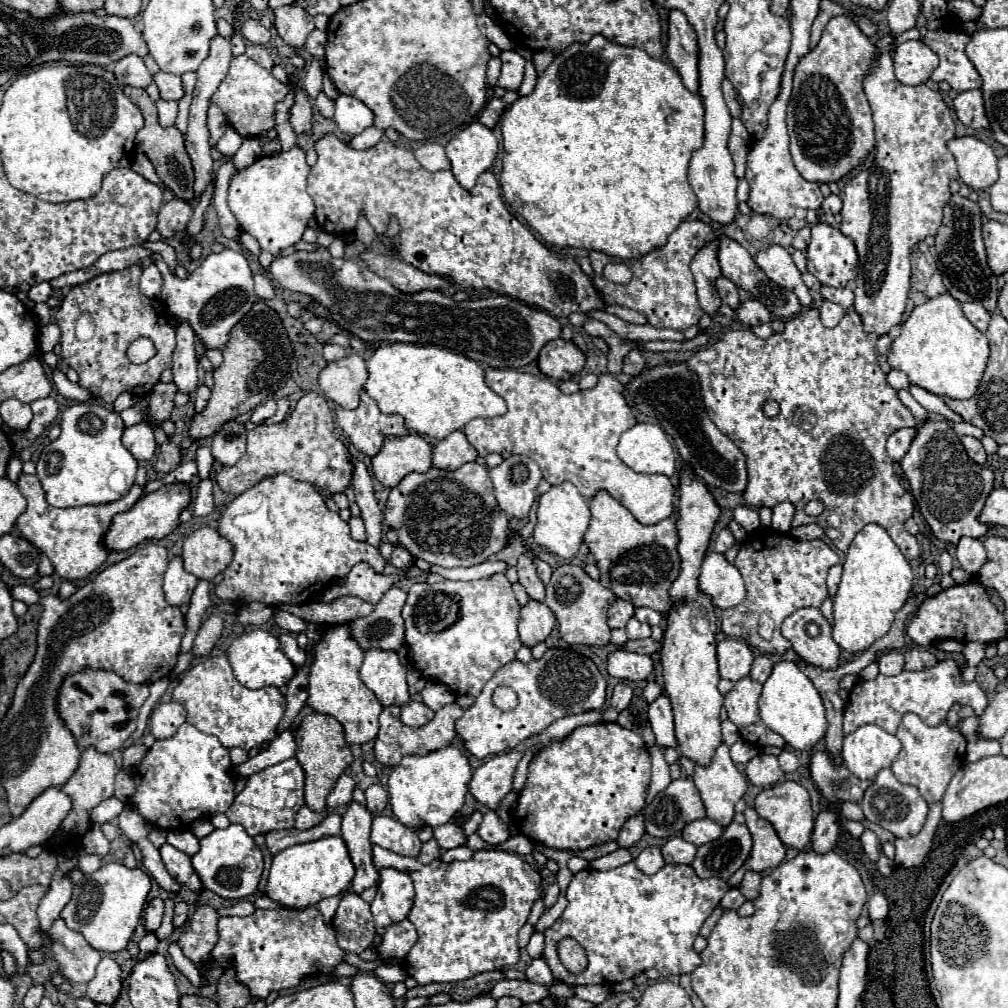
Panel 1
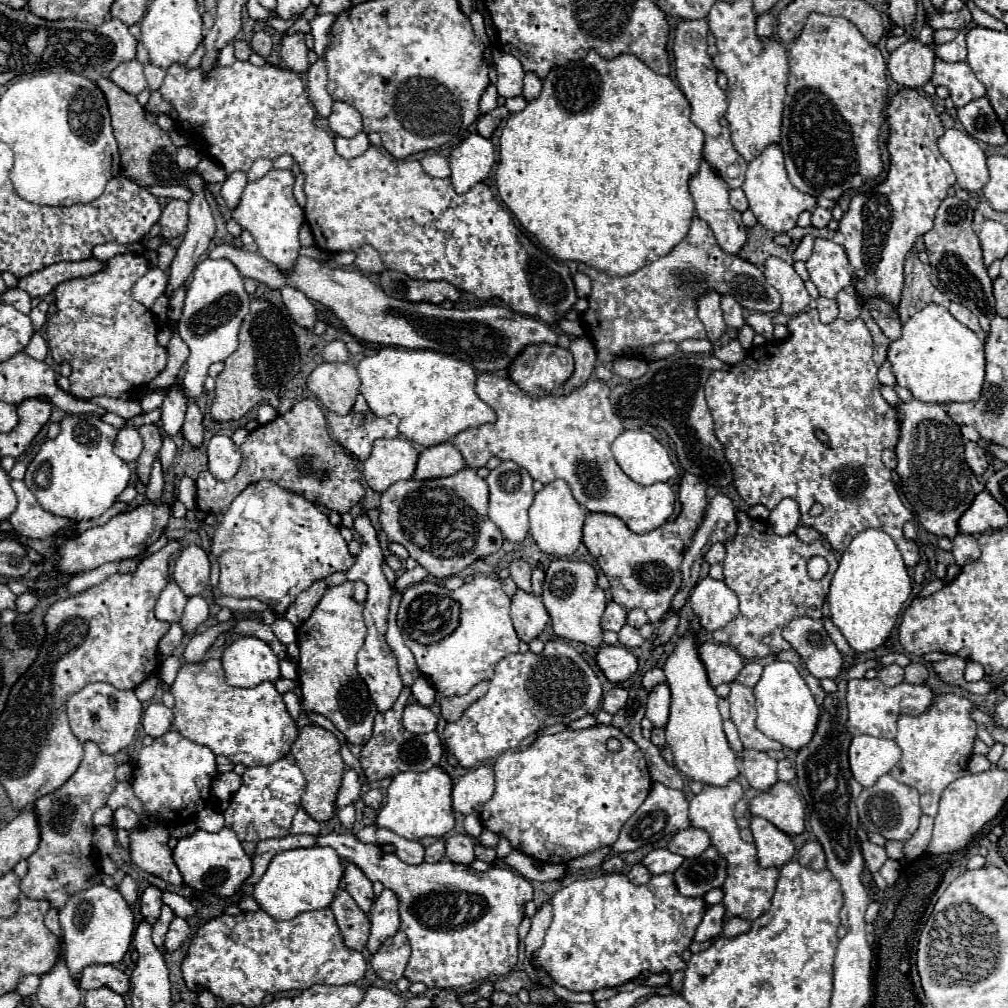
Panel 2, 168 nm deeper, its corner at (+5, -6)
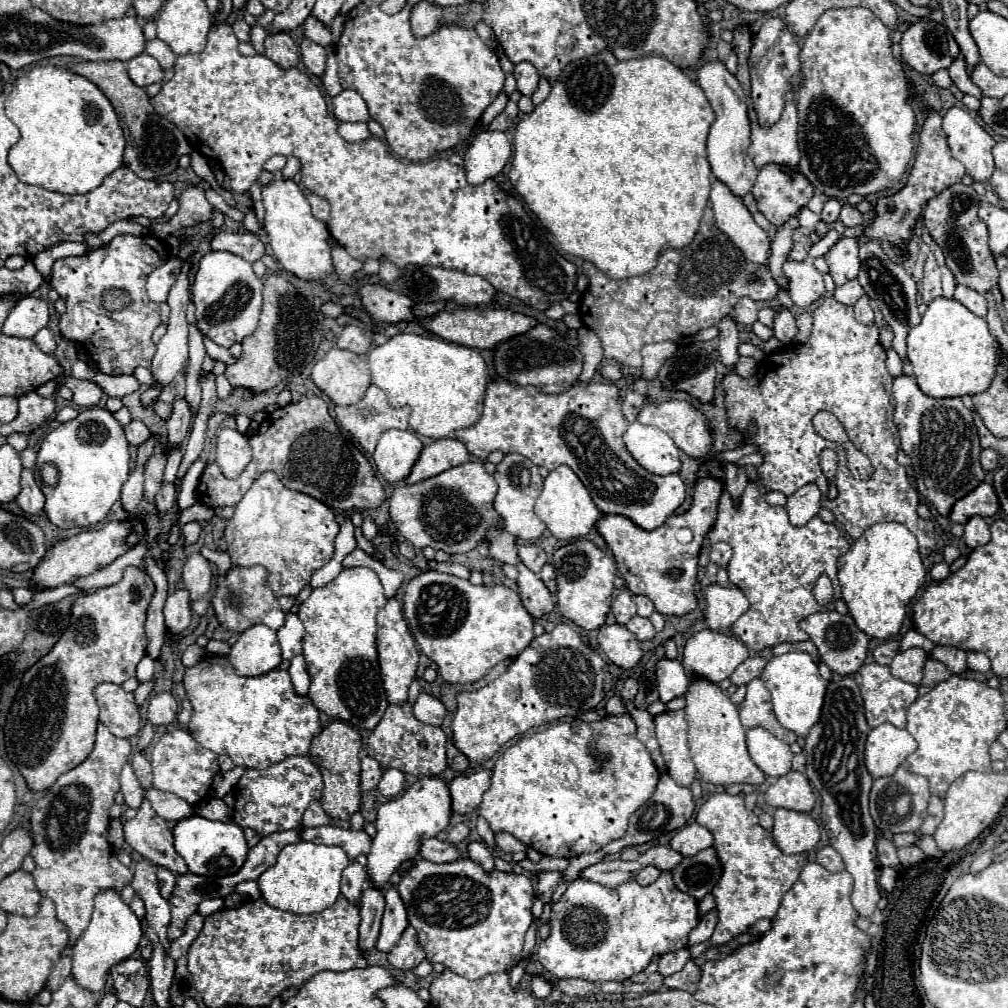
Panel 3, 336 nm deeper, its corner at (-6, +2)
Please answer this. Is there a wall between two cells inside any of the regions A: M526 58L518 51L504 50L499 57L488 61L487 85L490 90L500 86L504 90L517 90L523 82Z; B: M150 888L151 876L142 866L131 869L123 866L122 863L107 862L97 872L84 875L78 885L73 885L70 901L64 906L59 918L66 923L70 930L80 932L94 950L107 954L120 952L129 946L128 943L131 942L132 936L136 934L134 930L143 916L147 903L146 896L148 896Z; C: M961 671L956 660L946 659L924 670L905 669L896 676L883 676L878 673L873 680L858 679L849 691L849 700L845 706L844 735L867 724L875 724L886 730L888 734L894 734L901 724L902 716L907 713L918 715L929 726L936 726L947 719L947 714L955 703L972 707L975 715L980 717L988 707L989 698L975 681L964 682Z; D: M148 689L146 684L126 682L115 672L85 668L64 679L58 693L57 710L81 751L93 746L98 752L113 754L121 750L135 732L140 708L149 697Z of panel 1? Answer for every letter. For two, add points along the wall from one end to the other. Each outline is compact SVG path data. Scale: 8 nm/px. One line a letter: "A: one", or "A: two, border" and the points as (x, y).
A: two, border (499, 57), (500, 72), (497, 77), (497, 85)
B: one
C: one
D: one

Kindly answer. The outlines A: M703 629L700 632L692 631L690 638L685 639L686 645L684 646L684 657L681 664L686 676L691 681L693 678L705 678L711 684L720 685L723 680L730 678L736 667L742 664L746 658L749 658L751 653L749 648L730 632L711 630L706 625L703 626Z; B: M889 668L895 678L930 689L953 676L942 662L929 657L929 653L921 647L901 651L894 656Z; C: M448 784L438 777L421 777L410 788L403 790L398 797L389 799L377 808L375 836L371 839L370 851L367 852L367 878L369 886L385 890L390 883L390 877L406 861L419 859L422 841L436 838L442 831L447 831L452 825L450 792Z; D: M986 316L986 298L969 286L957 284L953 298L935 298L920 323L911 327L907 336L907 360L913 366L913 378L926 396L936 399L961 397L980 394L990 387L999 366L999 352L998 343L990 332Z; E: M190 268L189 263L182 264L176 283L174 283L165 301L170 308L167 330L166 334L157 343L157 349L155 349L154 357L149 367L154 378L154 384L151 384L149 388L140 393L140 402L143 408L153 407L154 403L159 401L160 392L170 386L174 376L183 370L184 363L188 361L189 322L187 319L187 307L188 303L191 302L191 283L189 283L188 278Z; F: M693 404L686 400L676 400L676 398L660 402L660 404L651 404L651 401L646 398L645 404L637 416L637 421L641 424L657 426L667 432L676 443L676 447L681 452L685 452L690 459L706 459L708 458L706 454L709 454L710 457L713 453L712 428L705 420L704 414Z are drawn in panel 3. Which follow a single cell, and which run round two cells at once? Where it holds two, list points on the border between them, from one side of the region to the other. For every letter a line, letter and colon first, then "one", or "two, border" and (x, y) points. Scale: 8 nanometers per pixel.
A: one
B: two, border (929, 657), (922, 668), (921, 685)
C: one
D: two, border (953, 298), (969, 309), (984, 318)
E: one
F: one

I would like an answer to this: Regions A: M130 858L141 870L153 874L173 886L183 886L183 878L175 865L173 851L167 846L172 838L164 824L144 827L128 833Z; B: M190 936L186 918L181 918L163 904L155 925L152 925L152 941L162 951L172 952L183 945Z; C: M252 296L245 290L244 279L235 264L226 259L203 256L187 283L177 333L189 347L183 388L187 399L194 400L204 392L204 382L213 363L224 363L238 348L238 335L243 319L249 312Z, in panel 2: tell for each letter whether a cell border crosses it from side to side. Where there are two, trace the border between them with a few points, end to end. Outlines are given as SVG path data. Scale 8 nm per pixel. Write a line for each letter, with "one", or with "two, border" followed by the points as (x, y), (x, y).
A: one
B: two, border (175, 915), (170, 920), (165, 932), (164, 950)
C: one

